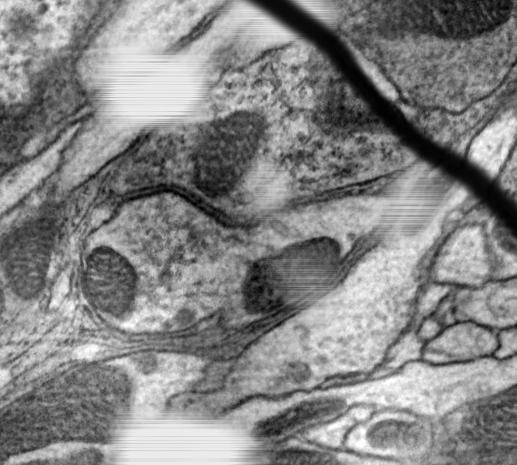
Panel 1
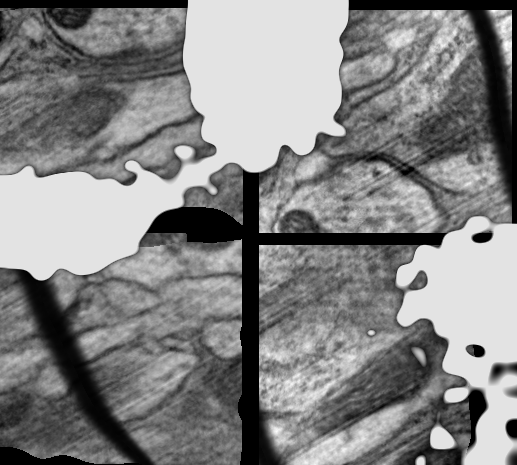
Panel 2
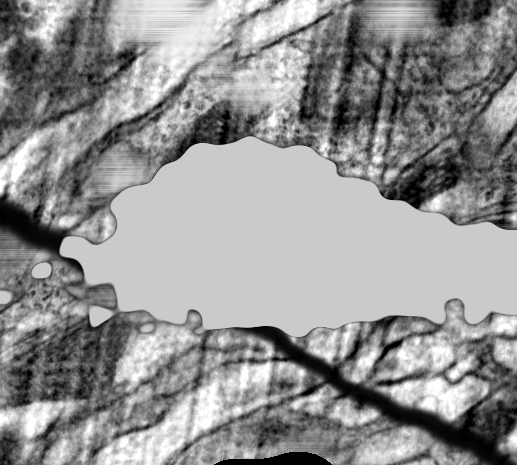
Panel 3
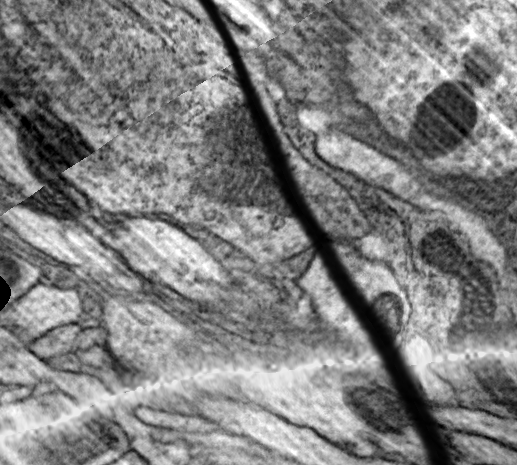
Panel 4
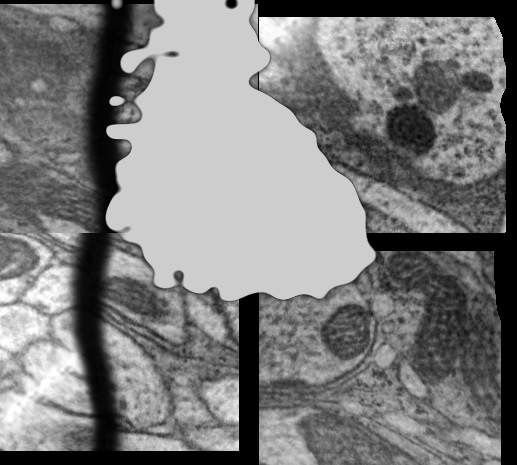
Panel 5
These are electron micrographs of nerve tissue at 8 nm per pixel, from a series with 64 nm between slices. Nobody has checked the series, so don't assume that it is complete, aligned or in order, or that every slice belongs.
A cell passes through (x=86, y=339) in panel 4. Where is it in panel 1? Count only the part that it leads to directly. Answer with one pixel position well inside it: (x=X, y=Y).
(x=429, y=330)

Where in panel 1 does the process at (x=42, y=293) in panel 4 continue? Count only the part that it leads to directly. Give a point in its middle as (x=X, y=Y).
(x=462, y=259)

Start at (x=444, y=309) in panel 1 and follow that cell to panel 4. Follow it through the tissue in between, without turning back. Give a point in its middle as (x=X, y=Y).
(x=54, y=343)

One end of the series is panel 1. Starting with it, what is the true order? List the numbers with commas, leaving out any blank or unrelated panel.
1, 3, 5, 2, 4

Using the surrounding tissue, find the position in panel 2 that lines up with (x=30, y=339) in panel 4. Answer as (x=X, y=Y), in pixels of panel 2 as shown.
(x=162, y=292)

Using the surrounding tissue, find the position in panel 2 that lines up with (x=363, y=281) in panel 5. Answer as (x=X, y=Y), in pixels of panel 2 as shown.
(x=288, y=185)

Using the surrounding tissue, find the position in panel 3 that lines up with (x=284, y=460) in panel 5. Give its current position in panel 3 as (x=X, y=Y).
(x=150, y=362)

